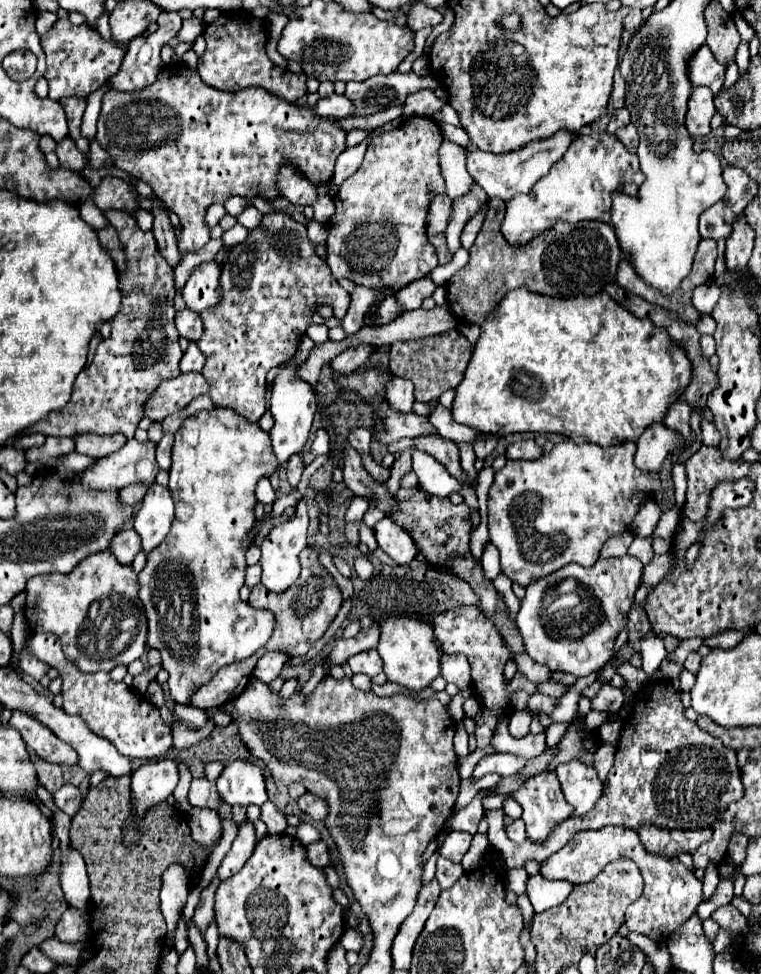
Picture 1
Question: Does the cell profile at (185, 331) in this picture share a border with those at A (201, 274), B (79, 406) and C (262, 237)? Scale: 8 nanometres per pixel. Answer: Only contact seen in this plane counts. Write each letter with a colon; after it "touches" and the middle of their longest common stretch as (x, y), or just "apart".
A: touches (192, 310)
B: touches (175, 326)
C: touches (202, 326)

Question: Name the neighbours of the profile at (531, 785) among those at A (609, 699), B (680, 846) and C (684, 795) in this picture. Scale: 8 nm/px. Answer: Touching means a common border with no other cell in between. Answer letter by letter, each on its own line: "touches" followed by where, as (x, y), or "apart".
A: apart
B: apart
C: touches (550, 833)

